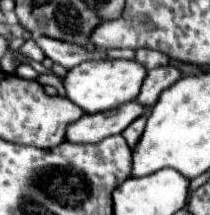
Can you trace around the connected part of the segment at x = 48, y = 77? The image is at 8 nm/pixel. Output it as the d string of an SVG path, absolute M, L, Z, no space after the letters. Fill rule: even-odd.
M39 74L37 82L43 86L51 85L55 87L58 91L58 94L62 97L66 97L65 89L60 83L60 79L54 74Z

